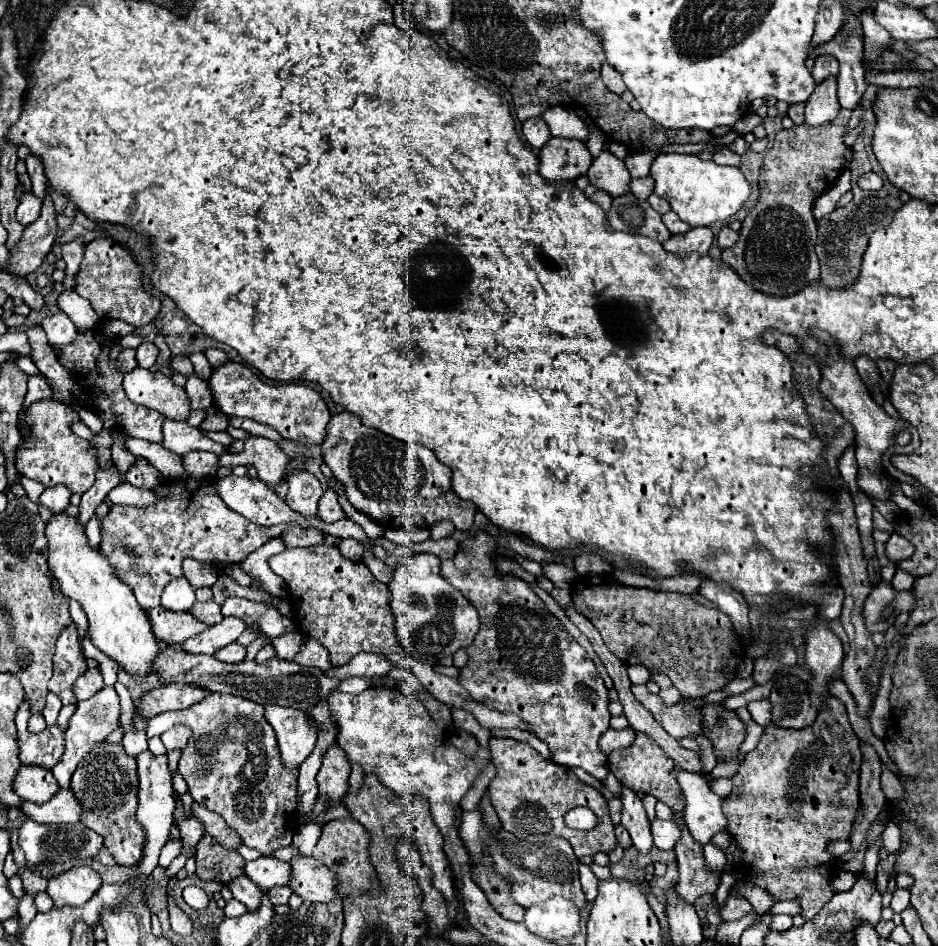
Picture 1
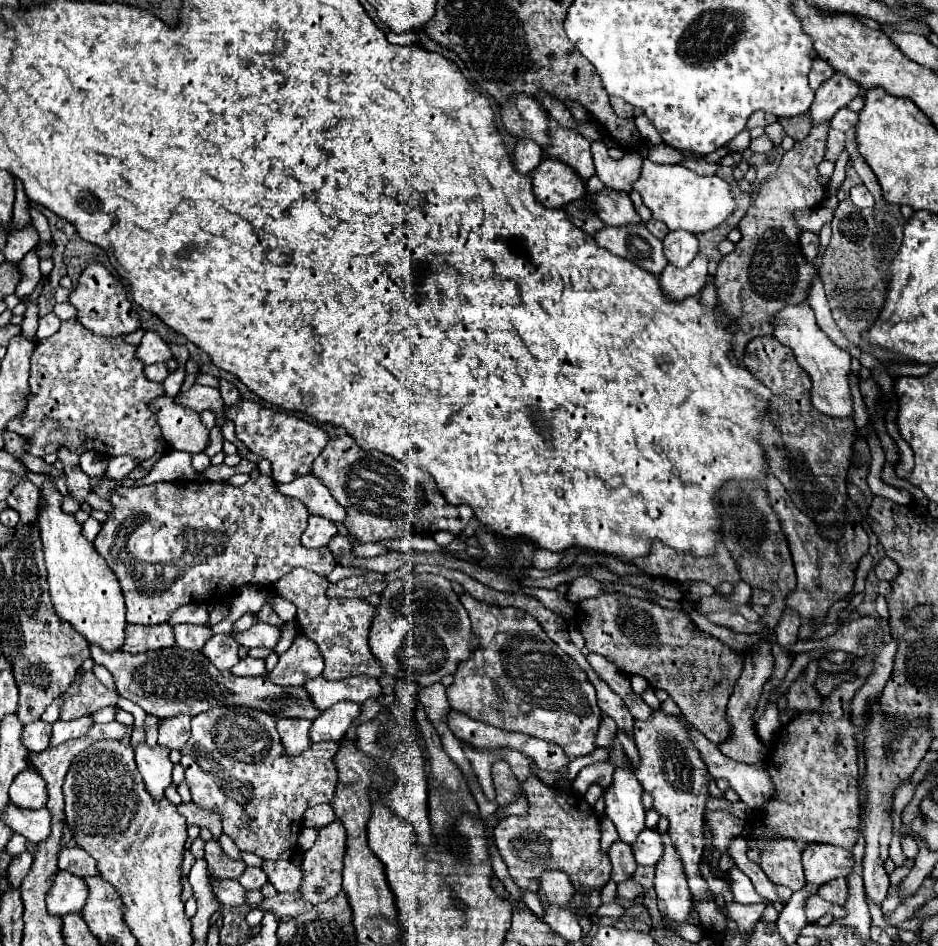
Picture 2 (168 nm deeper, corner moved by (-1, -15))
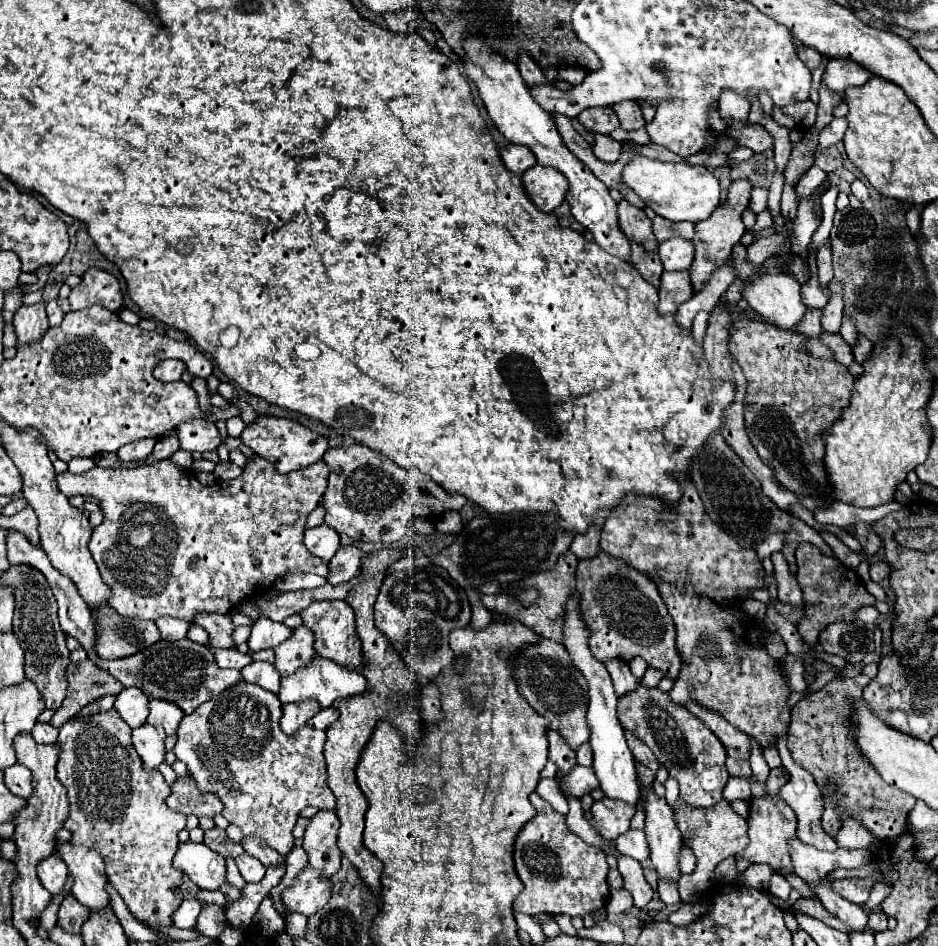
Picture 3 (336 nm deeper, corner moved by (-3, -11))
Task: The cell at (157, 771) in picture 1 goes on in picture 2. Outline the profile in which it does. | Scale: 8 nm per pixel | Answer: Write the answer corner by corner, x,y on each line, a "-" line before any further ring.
141,745
135,751
135,763
149,795
155,801
161,801
165,797
165,789
171,785
173,763
169,761
169,749
167,747
149,749
147,745

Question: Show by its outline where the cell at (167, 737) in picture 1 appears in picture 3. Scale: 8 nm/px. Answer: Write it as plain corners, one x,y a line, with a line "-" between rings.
149,699
149,717
147,721
151,725
161,725
165,729
167,735
175,735
177,733
177,727
179,727
179,721
183,719
183,711
165,701
165,699

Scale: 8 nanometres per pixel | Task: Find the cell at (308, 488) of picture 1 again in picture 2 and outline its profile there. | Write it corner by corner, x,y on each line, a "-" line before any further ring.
311,513
309,515
309,525
307,525
307,529
305,529
303,537
301,537
301,543
305,547
309,547
309,549
325,547
335,533
337,533
337,527
329,519

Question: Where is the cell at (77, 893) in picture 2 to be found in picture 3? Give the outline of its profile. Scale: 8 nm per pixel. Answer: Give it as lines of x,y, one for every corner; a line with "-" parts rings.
51,855
49,859
41,859
41,863
37,863
37,875
43,887
51,895
61,893
67,883
67,867
57,855

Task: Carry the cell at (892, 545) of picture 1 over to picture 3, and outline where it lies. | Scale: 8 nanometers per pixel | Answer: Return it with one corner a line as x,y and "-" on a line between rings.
875,561
869,567
869,575
871,575
871,579
875,583
881,583
885,577
889,577
889,573
891,573
891,567
887,563
883,563
883,561

